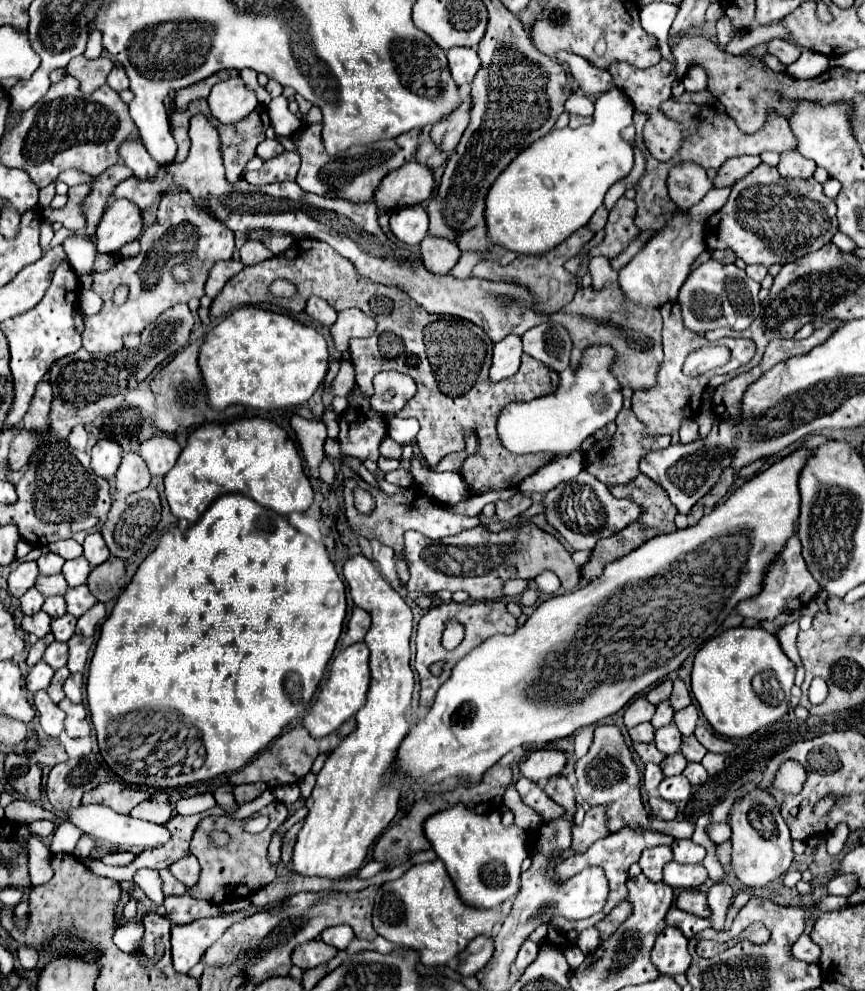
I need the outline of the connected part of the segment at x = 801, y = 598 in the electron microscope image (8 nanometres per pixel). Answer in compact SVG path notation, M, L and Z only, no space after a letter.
M794 535L792 541L788 541L788 545L784 547L784 553L776 557L776 565L772 565L772 573L768 573L768 581L764 581L764 593L760 593L760 597L752 597L752 601L742 601L740 605L736 605L736 611L742 617L754 617L758 621L766 621L778 617L784 611L806 607L818 591L820 585L806 569L806 563L800 553L800 539L798 535Z

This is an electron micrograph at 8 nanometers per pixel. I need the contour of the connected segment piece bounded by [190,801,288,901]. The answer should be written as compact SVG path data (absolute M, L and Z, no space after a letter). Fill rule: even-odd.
M272 801L270 805L266 805L260 811L260 815L268 815L270 817L270 823L268 823L268 827L262 833L256 833L256 835L250 835L250 833L244 833L242 831L244 819L238 821L238 819L230 819L230 817L206 817L206 819L202 819L198 823L198 827L194 831L194 837L192 837L192 843L190 843L190 853L200 861L200 867L202 867L202 875L200 875L200 881L198 881L196 889L190 889L190 893L194 897L206 899L206 901L214 901L216 895L220 895L220 893L248 897L254 891L266 887L268 883L272 883L276 879L278 869L268 863L266 851L268 851L268 845L270 845L272 831L286 821L288 809L280 801ZM212 829L224 829L224 831L228 831L230 837L232 837L230 839L230 845L224 847L224 849L214 847L208 841L208 833Z

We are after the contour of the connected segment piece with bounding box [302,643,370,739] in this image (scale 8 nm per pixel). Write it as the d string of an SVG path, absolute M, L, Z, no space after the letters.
M354 643L346 649L342 649L332 665L330 675L322 683L320 693L316 695L312 707L308 709L302 725L310 731L314 739L322 739L330 733L334 733L346 719L354 717L356 711L366 703L366 693L370 687L370 669L368 669L368 647L364 643Z

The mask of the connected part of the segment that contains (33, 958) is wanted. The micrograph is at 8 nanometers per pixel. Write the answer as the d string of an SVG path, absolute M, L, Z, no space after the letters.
M22 945L22 947L18 947L18 963L26 969L26 971L32 971L34 967L36 967L36 963L38 963L38 953L36 953L36 949L32 949L32 947L26 947L26 945Z

